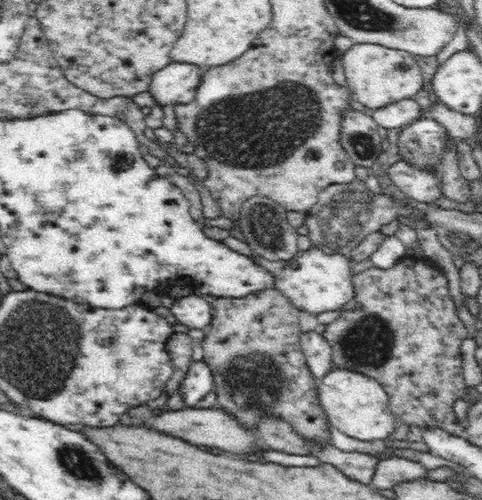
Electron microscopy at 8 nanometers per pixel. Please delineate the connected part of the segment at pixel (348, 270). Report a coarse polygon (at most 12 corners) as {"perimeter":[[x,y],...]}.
{"perimeter":[[312,246],[289,261],[251,257],[312,315],[355,297],[354,262]]}

